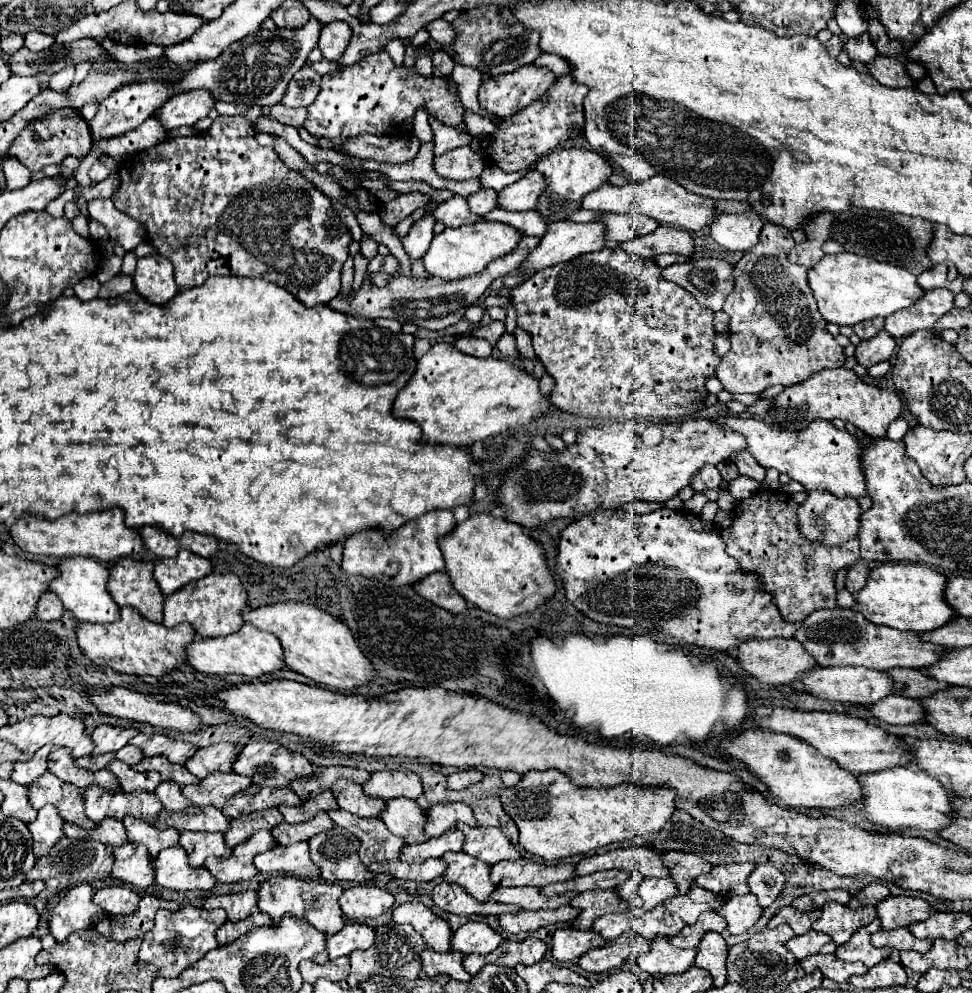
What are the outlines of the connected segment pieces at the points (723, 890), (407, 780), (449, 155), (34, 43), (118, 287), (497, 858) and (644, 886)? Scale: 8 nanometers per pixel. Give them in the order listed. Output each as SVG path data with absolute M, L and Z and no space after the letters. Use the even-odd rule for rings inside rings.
M752 862L746 864L726 864L714 866L710 874L704 874L696 880L698 886L704 886L724 898L732 898L738 894L748 894L748 876L756 866Z
M382 770L374 772L368 784L362 784L364 792L372 798L392 800L392 798L412 798L416 800L422 796L422 782L420 776L416 776L410 770Z
M470 146L454 148L434 160L434 170L438 172L438 176L450 180L478 178L482 168L484 168L484 160Z
M32 30L32 32L28 32L28 34L24 36L24 46L30 48L32 52L48 50L52 44L54 44L54 36L48 36L48 34L44 34L44 32Z
M118 274L118 276L114 276L110 282L106 282L106 284L100 288L100 294L98 294L98 298L114 298L114 296L128 294L128 292L132 292L132 290L134 290L132 276Z
M458 824L458 828L464 832L464 852L486 862L496 864L502 860L518 860L522 854L510 844L506 834L500 828L470 828L466 824Z
M670 876L668 878L646 878L640 884L640 888L636 888L636 894L640 894L642 906L646 910L652 910L652 908L660 906L664 900L676 896L678 888Z

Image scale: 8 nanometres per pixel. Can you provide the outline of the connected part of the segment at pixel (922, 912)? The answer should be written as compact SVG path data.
M888 896L878 904L878 918L884 930L906 928L914 922L930 918L932 906L916 896Z

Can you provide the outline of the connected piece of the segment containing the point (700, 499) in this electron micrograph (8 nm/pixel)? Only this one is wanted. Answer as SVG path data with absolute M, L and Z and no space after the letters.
M694 494L690 500L684 502L684 508L688 508L688 510L692 510L692 512L698 514L698 512L704 508L706 502L708 502L708 498L706 498L704 494Z

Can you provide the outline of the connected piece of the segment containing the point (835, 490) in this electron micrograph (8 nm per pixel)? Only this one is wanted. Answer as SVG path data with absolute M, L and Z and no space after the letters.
M720 416L718 426L740 432L748 442L748 452L764 466L788 474L792 480L800 482L806 490L826 490L838 498L866 496L866 482L860 464L862 444L848 432L838 430L828 420L814 420L804 430L784 430L776 424L766 424L756 418L740 416Z

